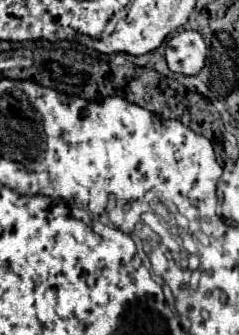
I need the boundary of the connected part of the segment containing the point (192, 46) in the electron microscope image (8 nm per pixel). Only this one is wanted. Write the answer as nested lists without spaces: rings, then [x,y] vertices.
[[[197,31],[175,33],[165,49],[169,69],[183,75],[197,75],[205,65],[205,57],[207,57],[207,45]]]

